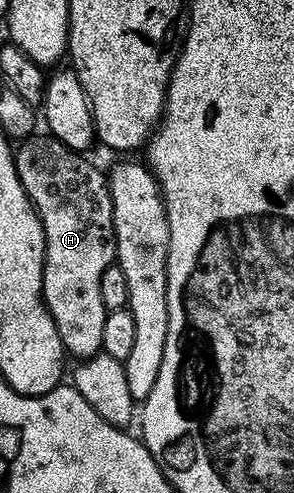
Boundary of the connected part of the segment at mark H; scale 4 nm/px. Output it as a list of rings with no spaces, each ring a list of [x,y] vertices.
[[[34,134],[16,148],[17,176],[36,211],[45,234],[45,268],[41,282],[41,298],[59,329],[61,344],[74,360],[84,361],[102,354],[103,321],[106,309],[99,284],[103,281],[103,269],[114,266],[117,257],[113,202],[104,174],[100,175],[78,152],[72,151],[58,139],[48,134]]]

